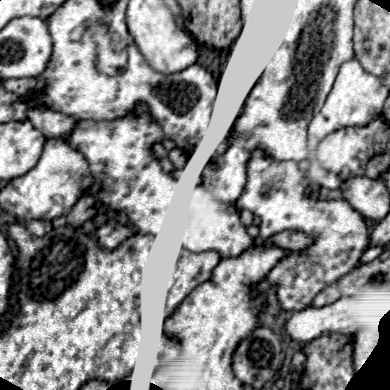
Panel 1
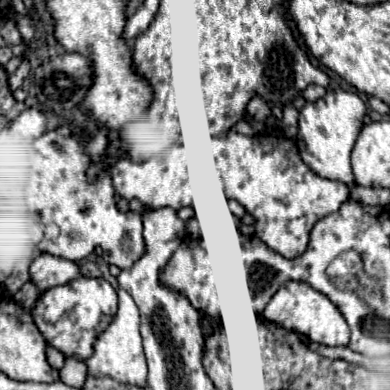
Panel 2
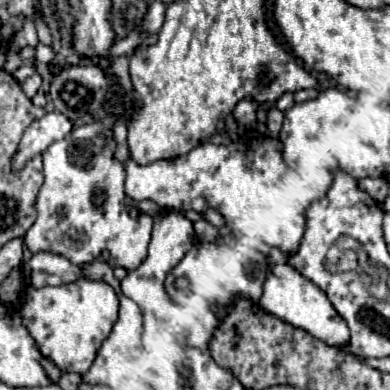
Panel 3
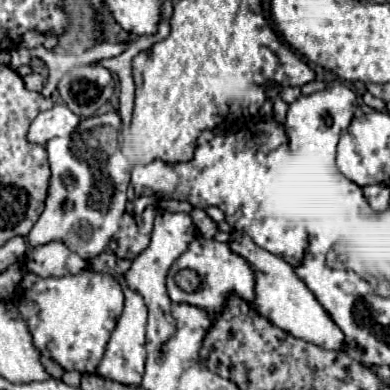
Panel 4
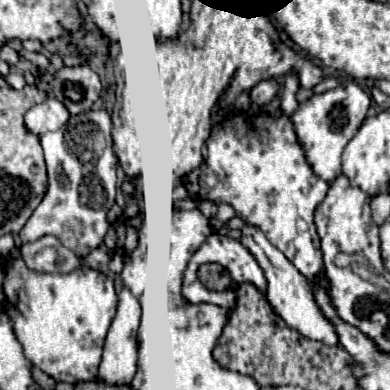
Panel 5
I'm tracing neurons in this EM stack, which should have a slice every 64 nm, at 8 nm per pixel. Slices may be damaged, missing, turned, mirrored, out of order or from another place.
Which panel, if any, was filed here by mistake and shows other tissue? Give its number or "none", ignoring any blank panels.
none

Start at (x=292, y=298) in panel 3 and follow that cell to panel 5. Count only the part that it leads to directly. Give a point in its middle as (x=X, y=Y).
(x=290, y=293)

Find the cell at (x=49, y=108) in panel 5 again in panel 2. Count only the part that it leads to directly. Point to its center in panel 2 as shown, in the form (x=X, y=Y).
(x=30, y=124)

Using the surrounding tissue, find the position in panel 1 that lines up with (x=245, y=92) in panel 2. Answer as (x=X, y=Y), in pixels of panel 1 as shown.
(x=103, y=259)

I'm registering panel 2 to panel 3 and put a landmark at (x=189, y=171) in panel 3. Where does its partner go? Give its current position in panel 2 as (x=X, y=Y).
(x=181, y=168)

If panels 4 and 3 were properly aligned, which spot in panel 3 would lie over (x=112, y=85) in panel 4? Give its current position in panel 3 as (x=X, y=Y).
(x=108, y=91)

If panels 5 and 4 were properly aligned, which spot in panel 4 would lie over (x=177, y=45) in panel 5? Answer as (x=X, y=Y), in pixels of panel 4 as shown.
(x=164, y=50)

